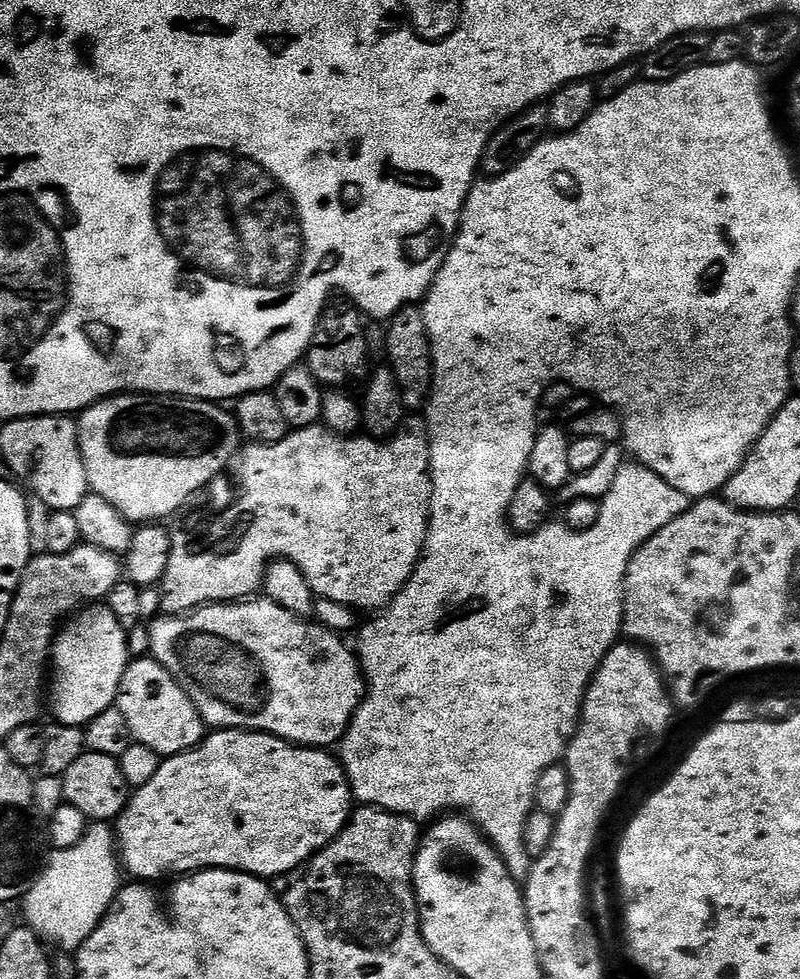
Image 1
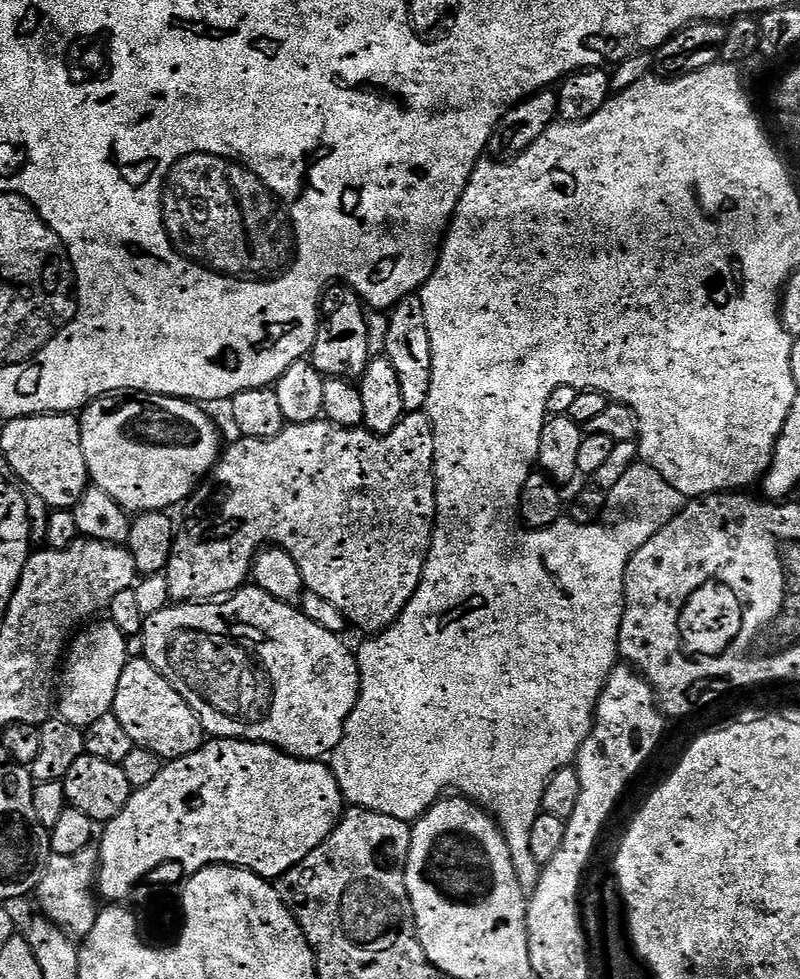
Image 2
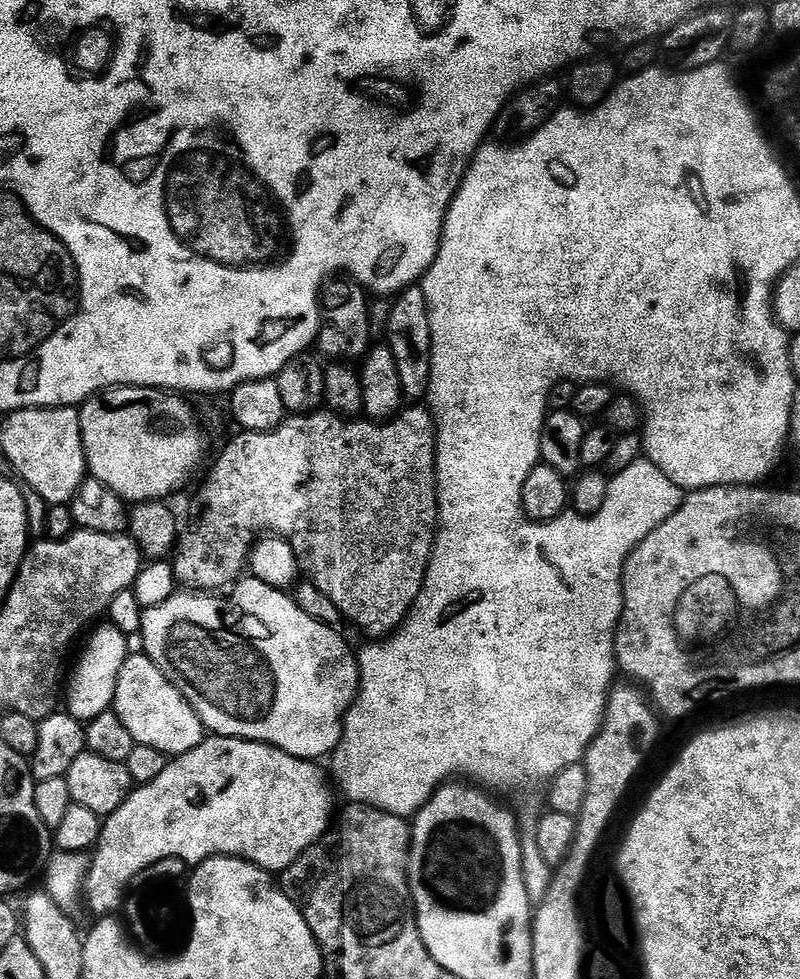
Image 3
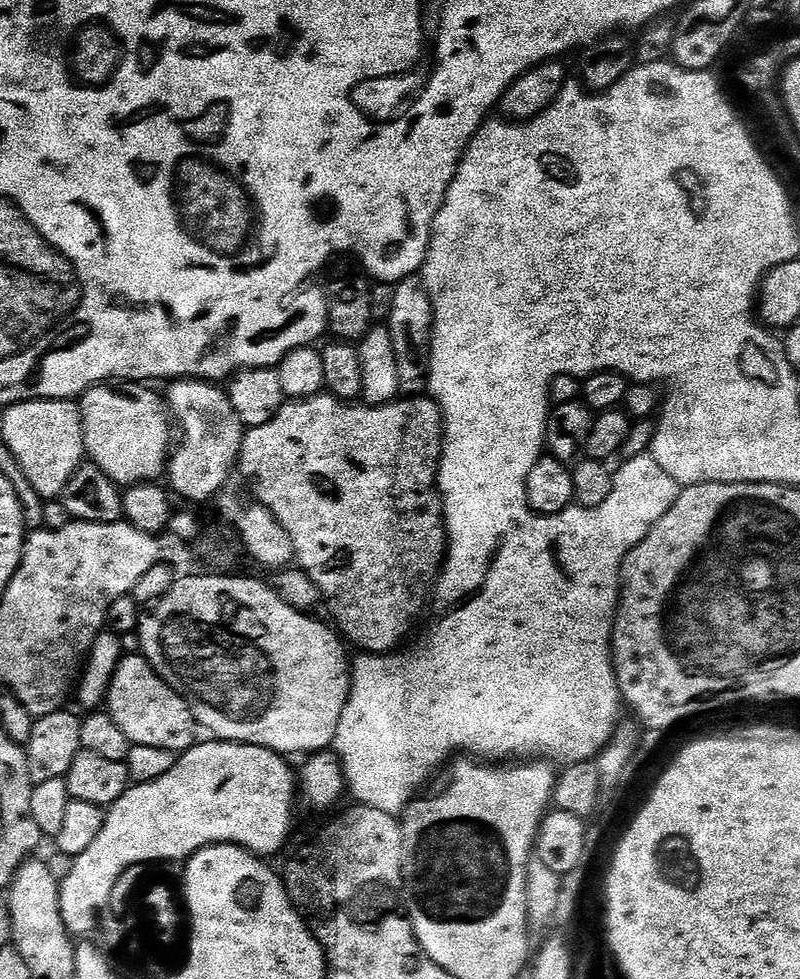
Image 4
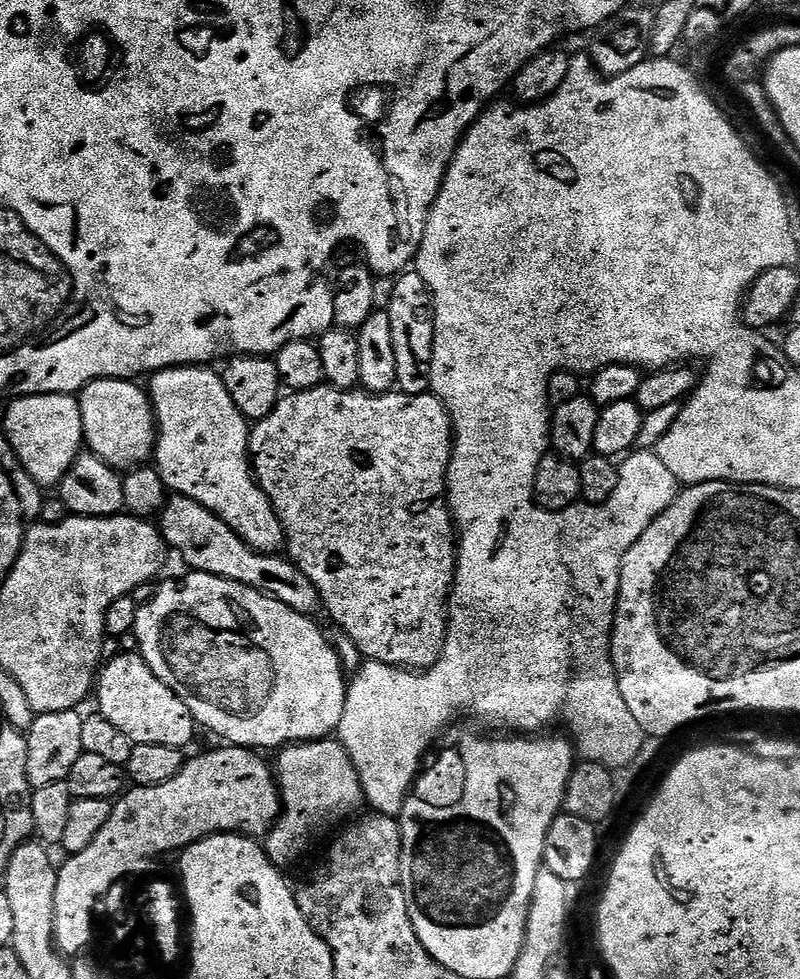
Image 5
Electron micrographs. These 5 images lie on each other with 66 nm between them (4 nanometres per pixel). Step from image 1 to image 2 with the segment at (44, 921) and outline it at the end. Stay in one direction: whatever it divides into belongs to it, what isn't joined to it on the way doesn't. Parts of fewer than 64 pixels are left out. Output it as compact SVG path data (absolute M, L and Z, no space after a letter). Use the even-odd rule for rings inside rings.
M95 847L82 850L73 856L62 856L49 863L44 880L38 889L40 904L45 908L47 919L54 921L73 938L83 938L90 934L96 921L98 896L93 891L98 880L98 852Z

